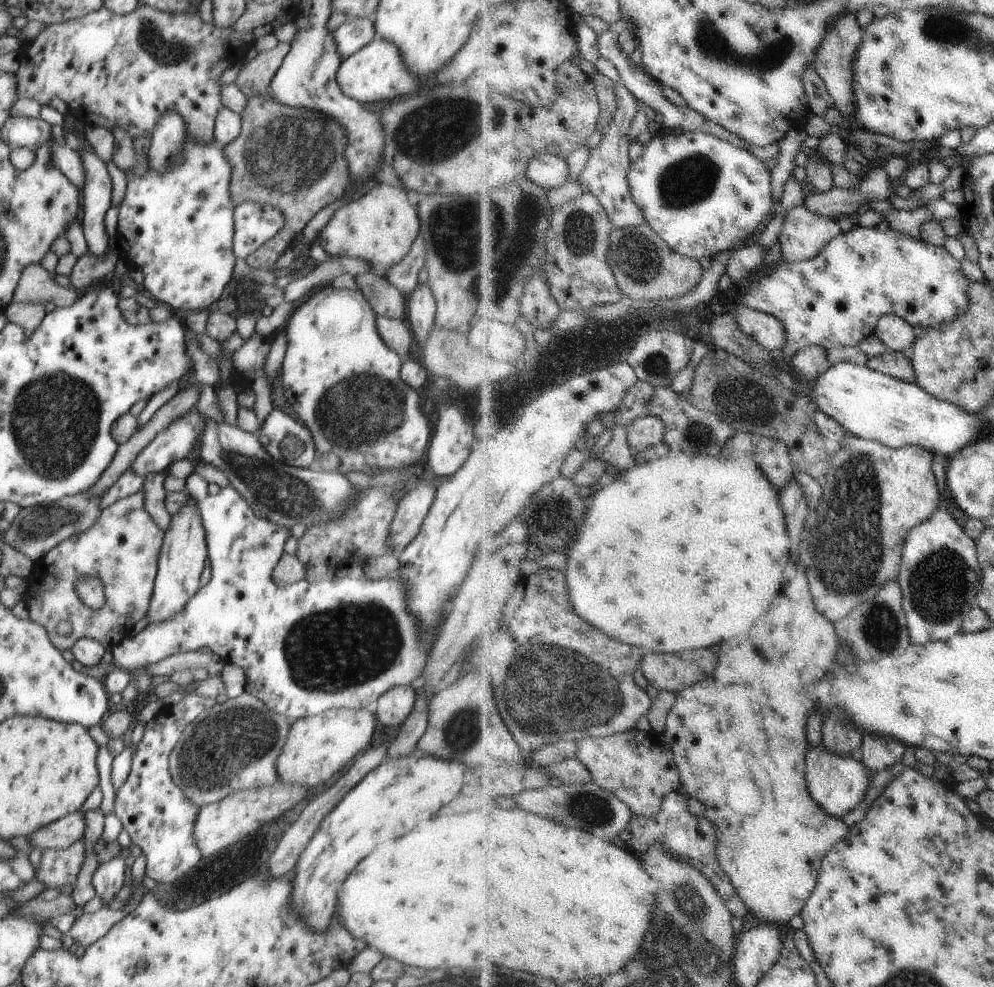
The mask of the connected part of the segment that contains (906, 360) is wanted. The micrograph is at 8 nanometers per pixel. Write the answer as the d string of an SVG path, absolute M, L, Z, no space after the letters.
M887 350L884 354L874 357L869 368L910 383L918 381L914 360L909 352Z

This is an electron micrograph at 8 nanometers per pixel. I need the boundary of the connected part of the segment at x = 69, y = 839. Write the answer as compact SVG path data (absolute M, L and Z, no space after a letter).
M75 811L57 822L40 828L27 838L33 849L39 848L42 852L52 849L60 852L60 850L69 848L78 840L83 839L84 832L83 813Z

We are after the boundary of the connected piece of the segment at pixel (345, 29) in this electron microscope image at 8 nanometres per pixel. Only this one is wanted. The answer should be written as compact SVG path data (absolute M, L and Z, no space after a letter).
M348 19L333 32L337 54L342 60L367 46L376 35L373 22L368 19Z

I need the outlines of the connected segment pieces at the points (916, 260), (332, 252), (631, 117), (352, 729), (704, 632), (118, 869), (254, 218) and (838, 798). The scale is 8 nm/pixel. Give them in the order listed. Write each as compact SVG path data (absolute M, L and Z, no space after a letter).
M859 225L851 232L844 233L832 242L822 253L818 256L818 259L802 262L787 264L782 261L778 264L776 272L772 274L764 274L758 282L754 282L750 285L748 290L744 292L743 303L748 307L772 314L776 316L784 325L787 326L787 346L779 351L779 357L782 361L792 361L798 352L804 351L806 348L812 346L822 346L830 351L835 347L844 346L857 346L862 344L868 336L876 334L876 330L879 327L880 320L884 316L890 314L896 314L901 318L904 318L909 324L914 327L919 326L924 330L938 329L943 325L953 324L958 321L966 312L971 305L970 289L973 284L972 280L969 280L962 270L961 262L958 261L954 256L950 255L950 252L946 248L940 246L933 246L926 243L923 240L916 240L914 236L906 234L906 232L900 232L900 230L888 229L886 232L882 232L880 228L861 228Z
M379 182L378 186L358 200L338 208L319 232L317 241L332 259L350 258L367 263L368 272L386 278L393 266L408 255L420 232L417 208L408 201L406 190Z
M617 82L617 94L619 97L619 110L611 132L604 138L601 144L590 155L590 163L583 174L580 174L578 183L588 186L591 194L596 194L602 206L608 210L610 218L617 229L638 227L647 222L642 208L637 206L630 183L630 170L633 163L630 162L630 130L640 111L638 104L641 102L634 92L627 88L626 82Z
M329 709L290 723L284 747L276 760L276 773L286 786L298 784L310 790L320 789L371 745L378 721L366 709Z
M671 453L665 458L638 464L635 468L622 472L618 480L598 491L594 498L594 506L588 510L584 526L580 530L580 538L574 542L570 562L568 562L569 598L579 616L584 616L596 628L602 628L610 636L624 640L626 644L638 648L652 648L654 652L688 652L700 648L722 646L738 636L746 636L756 622L772 610L784 586L788 582L786 568L790 566L790 534L786 522L786 512L782 504L782 491L775 488L774 482L764 473L762 465L753 455L745 453L732 457L728 462L711 455L696 455L691 453Z
M120 854L98 866L92 885L106 907L118 893L126 880L126 862Z
M245 201L235 206L233 218L233 252L245 260L267 242L266 214L260 203Z
M822 744L822 748L816 748L816 750L810 752L807 772L812 797L814 797L832 817L843 819L848 812L852 812L852 810L856 810L864 805L864 798L866 798L868 786L870 786L870 777L873 772L863 764L861 755L858 756L858 758L860 758L860 760L856 760L856 758L846 758L846 756L836 756L836 754L828 754L828 752L824 750L824 744Z

